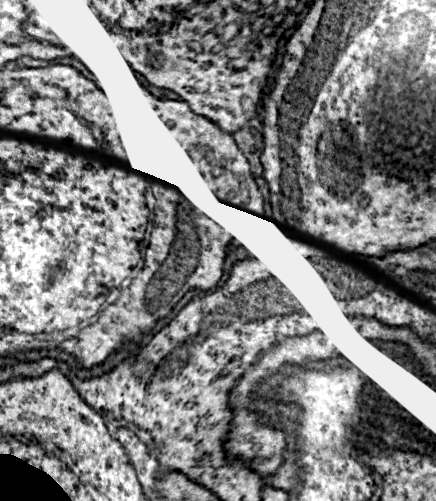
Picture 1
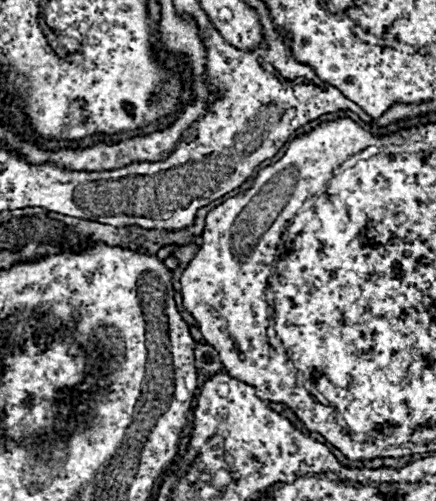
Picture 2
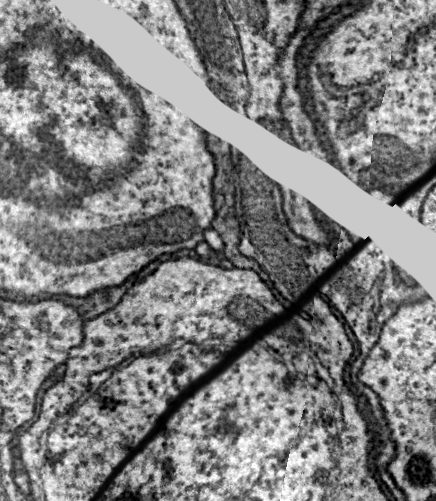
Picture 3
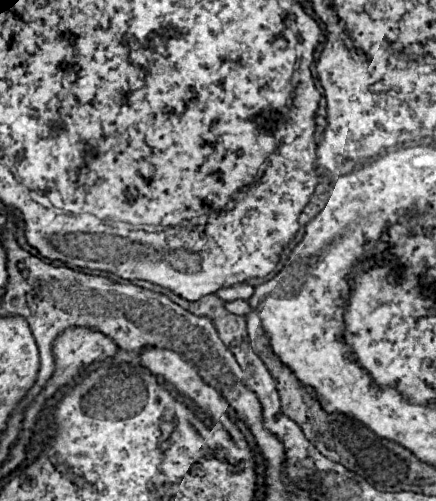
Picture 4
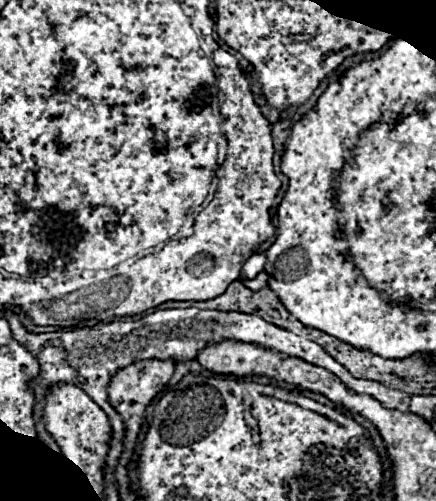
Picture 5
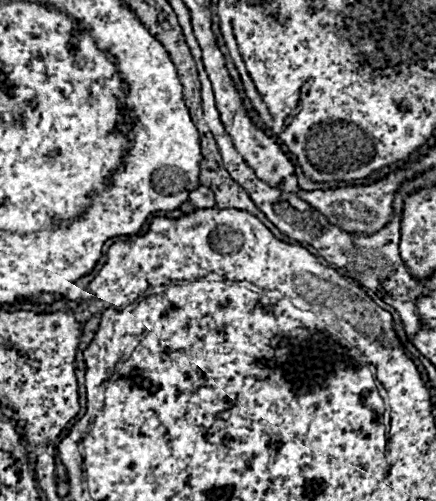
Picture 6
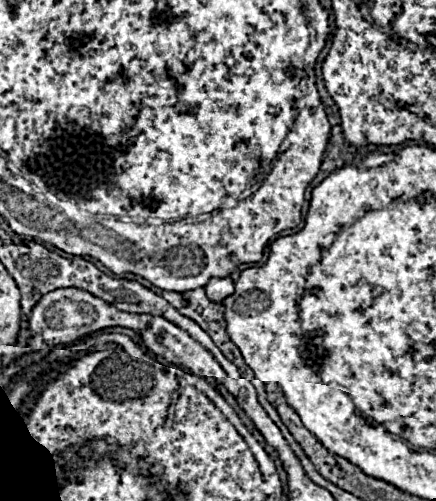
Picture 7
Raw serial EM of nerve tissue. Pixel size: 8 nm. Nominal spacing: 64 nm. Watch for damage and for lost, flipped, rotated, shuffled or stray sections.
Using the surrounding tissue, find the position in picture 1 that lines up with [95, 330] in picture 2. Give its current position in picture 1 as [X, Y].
[347, 182]

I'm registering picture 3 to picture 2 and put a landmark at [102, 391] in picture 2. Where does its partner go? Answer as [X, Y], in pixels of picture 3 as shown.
[59, 185]

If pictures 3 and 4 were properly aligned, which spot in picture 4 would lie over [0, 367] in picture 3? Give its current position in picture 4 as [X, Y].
[374, 78]

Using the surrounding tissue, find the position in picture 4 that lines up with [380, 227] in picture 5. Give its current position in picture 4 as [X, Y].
[376, 295]

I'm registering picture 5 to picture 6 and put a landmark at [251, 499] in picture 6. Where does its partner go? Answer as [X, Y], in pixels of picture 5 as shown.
[36, 92]

